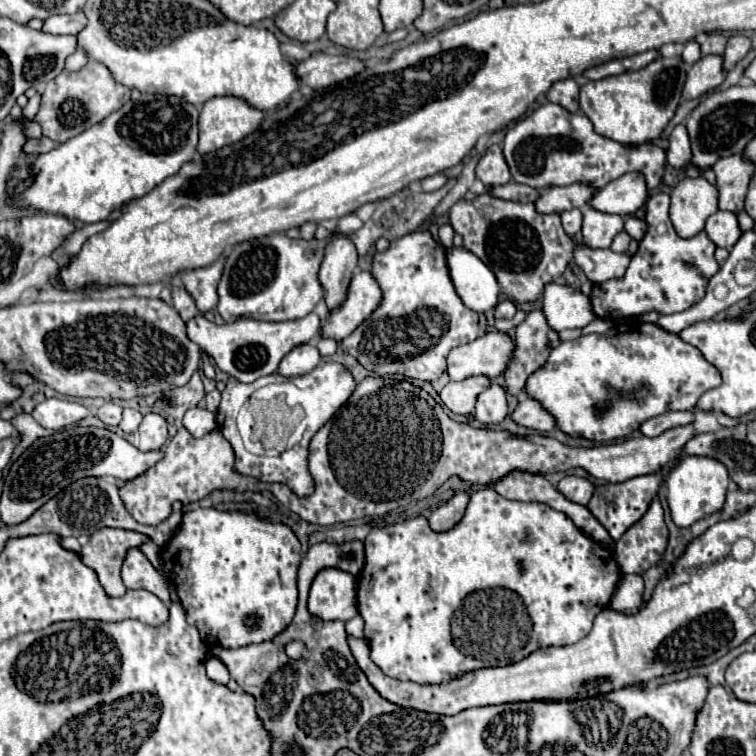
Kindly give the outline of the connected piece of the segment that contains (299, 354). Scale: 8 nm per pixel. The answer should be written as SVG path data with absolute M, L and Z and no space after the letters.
M303 343L303 345L297 345L295 349L291 349L283 361L279 363L279 373L283 377L297 377L297 375L305 375L309 373L311 369L315 369L321 361L321 355L319 355L319 349L311 343Z

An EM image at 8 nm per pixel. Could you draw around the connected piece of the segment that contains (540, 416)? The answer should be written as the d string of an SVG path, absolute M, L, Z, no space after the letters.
M519 395L519 405L511 413L511 419L527 429L535 429L539 433L549 433L555 427L549 413L543 413L543 407L537 401L531 401L527 395Z

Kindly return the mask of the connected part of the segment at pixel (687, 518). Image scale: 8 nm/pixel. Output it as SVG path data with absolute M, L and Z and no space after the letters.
M683 457L667 477L667 503L677 527L691 527L709 513L721 511L725 503L729 475L723 463L709 457Z

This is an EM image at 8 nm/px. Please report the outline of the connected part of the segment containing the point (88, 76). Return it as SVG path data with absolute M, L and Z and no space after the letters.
M89 61L81 71L77 71L77 73L63 71L59 77L55 77L53 81L47 83L35 121L41 125L45 137L49 137L57 143L65 143L67 139L71 139L71 137L87 131L95 123L103 121L113 111L121 109L129 99L131 99L129 87L117 83L113 79L111 71L103 63Z

